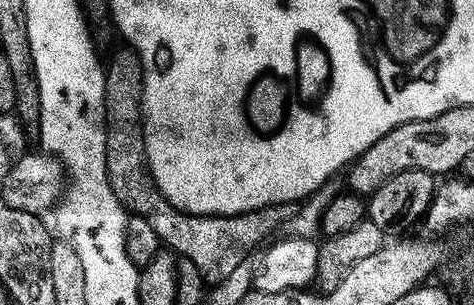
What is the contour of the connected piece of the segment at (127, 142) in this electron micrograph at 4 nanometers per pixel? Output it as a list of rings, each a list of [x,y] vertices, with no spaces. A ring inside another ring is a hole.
[[[121,47],[121,50],[110,59],[109,65],[105,69],[105,154],[107,155],[107,175],[117,193],[117,198],[126,210],[132,211],[137,215],[147,215],[151,227],[163,239],[168,238],[169,233],[169,213],[177,216],[179,219],[189,223],[197,221],[193,226],[185,225],[181,229],[181,235],[175,233],[171,239],[173,246],[179,250],[180,256],[191,259],[195,267],[199,267],[202,277],[206,284],[214,285],[227,279],[235,267],[246,264],[249,252],[264,239],[273,229],[274,231],[280,226],[282,221],[291,219],[291,215],[297,210],[294,202],[287,204],[269,205],[267,208],[259,208],[253,212],[237,213],[235,216],[214,217],[212,219],[194,220],[194,214],[180,211],[174,205],[170,205],[169,200],[161,193],[156,179],[153,178],[149,171],[149,160],[145,157],[145,126],[143,124],[143,114],[141,111],[141,60],[137,58],[135,50],[128,47]]]

